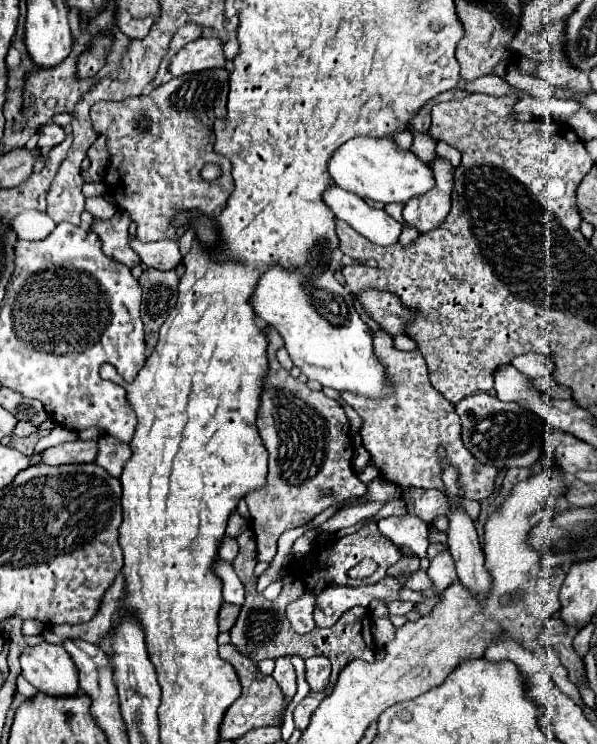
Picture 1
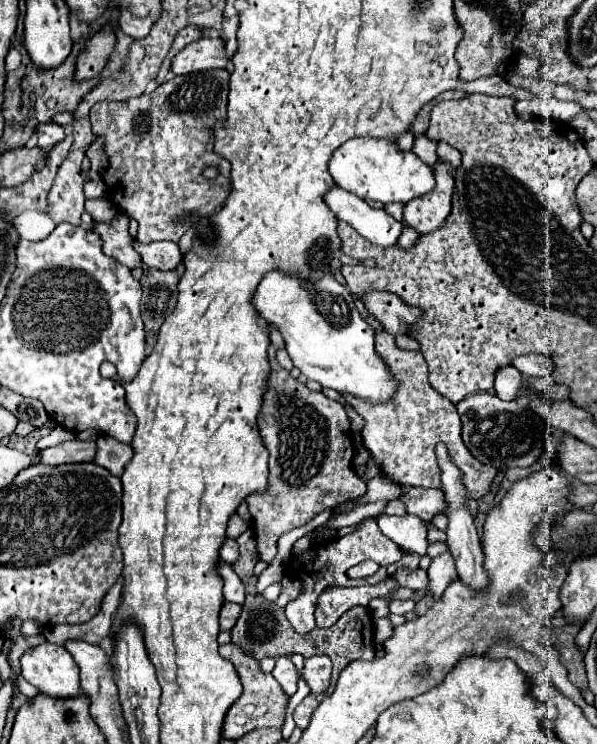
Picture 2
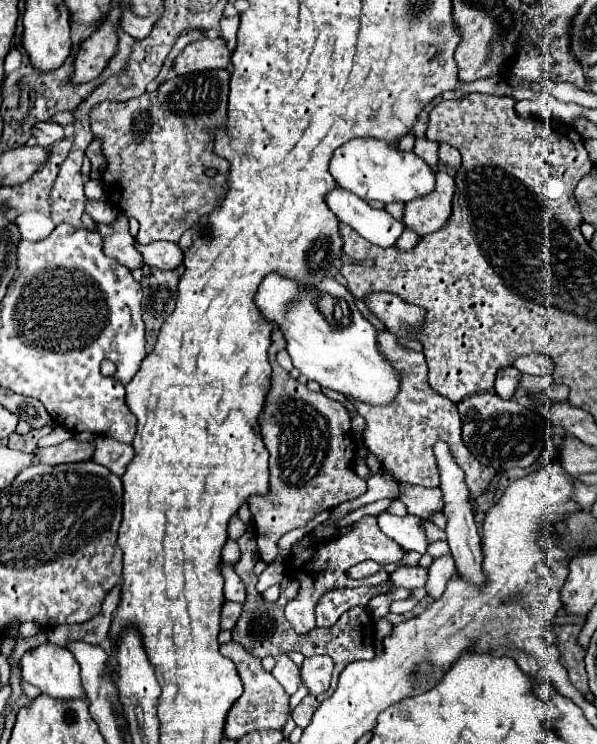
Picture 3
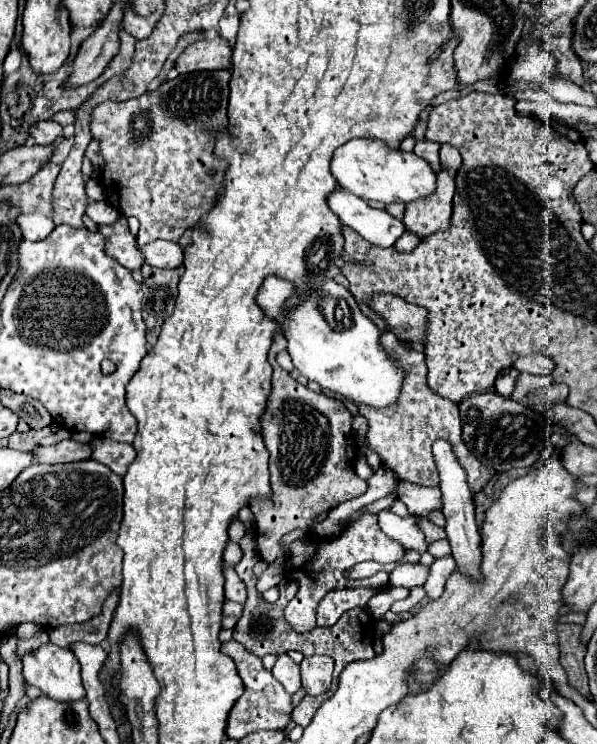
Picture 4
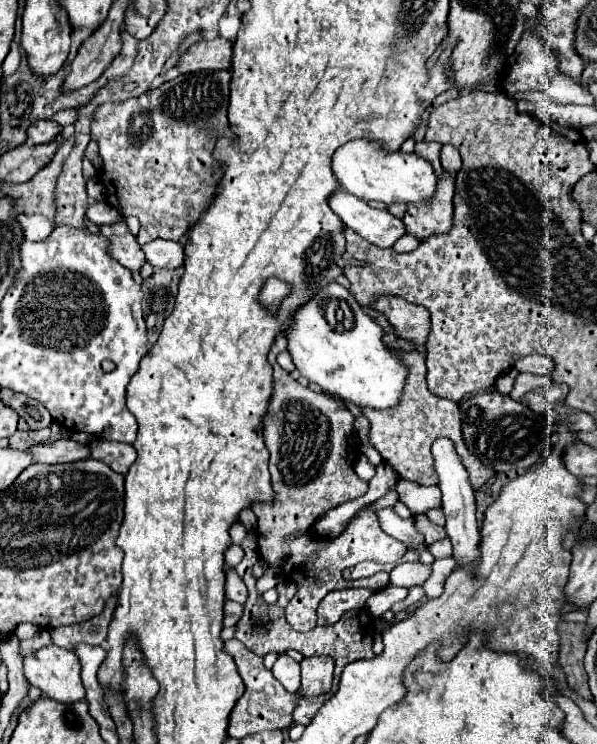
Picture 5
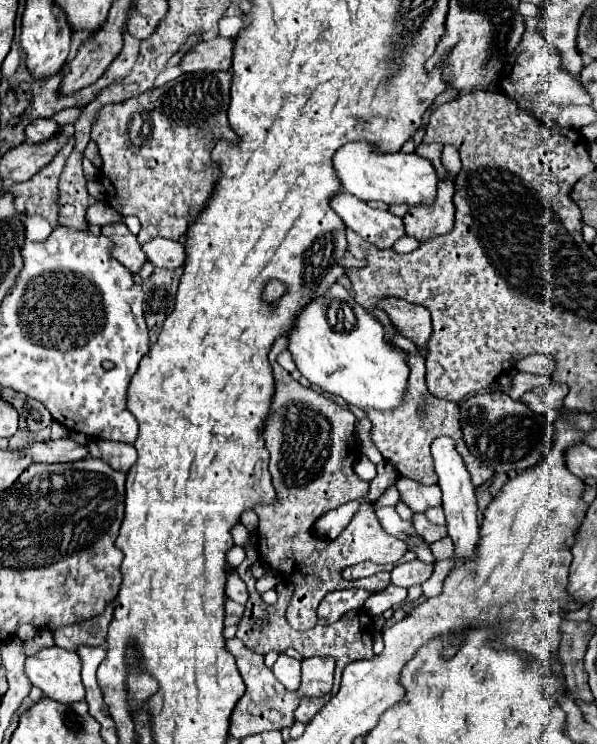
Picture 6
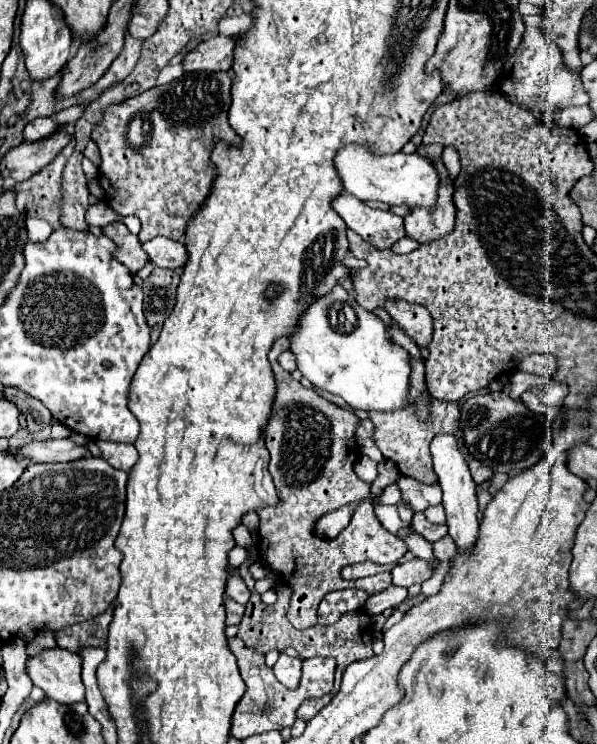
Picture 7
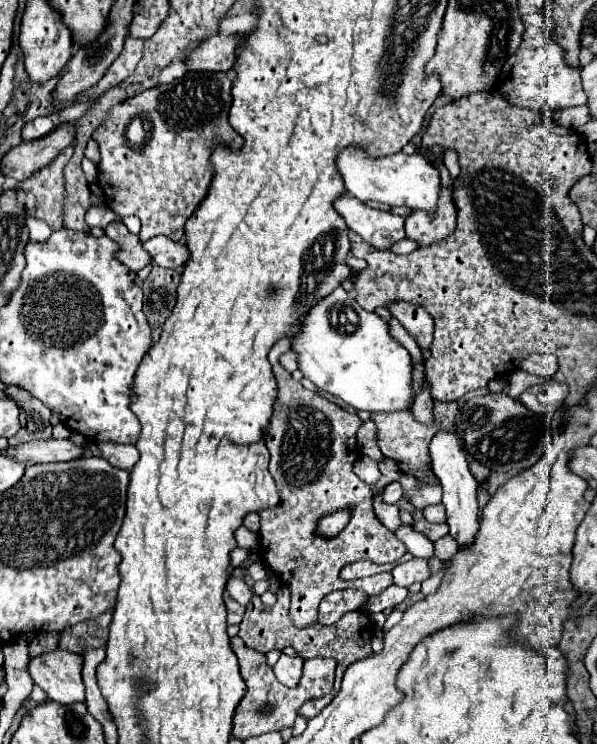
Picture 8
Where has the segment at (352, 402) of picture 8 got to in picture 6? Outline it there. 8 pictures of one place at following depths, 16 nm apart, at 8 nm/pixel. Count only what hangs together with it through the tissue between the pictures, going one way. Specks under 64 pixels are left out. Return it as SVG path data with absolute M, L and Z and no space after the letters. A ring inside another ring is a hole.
M332 284L328 292L312 298L312 302L306 304L302 312L298 312L292 330L288 332L288 350L294 356L294 364L300 370L300 374L308 378L312 384L318 384L324 392L340 396L344 402L358 406L362 410L392 410L402 404L410 370L406 366L404 350L388 346L384 342L384 336L386 332L378 324L378 320L372 318L344 286Z

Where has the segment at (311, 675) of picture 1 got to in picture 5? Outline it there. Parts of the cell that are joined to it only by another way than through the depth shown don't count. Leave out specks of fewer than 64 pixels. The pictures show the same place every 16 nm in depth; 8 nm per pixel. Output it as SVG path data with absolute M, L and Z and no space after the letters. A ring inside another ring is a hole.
M310 656L302 660L302 690L304 696L326 694L332 686L334 660L330 656Z

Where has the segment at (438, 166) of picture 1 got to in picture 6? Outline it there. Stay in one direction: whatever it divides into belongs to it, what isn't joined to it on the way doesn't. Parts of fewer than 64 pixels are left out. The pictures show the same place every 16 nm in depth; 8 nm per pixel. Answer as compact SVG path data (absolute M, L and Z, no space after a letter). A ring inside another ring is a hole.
M446 176L440 180L440 188L436 192L432 208L424 208L424 204L408 208L404 216L406 234L414 236L418 242L424 242L434 236L450 232L454 226L452 196L454 196L454 180Z

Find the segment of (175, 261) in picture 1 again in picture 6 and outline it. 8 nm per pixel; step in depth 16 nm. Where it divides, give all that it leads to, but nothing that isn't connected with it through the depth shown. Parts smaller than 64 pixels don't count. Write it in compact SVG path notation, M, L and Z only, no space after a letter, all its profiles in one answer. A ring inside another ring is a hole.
M154 238L142 246L150 264L158 268L180 268L186 260L184 246L180 242L172 242L166 238Z

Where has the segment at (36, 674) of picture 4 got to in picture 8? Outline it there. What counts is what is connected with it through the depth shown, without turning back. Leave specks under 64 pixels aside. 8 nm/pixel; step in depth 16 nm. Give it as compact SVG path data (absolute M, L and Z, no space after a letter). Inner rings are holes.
M50 650L30 658L28 674L36 686L40 686L50 700L58 704L84 702L82 684L82 658L66 650Z

